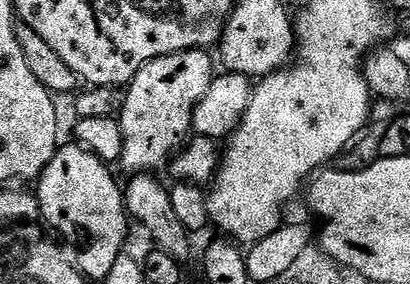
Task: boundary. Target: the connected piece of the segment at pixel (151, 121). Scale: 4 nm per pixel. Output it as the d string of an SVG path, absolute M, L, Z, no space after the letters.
M192 48L175 54L167 54L163 58L155 58L147 62L135 74L132 84L125 92L125 101L119 113L123 130L123 154L120 167L125 167L129 174L153 174L172 161L175 153L186 143L193 132L193 107L207 94L215 75L213 60L204 48Z

